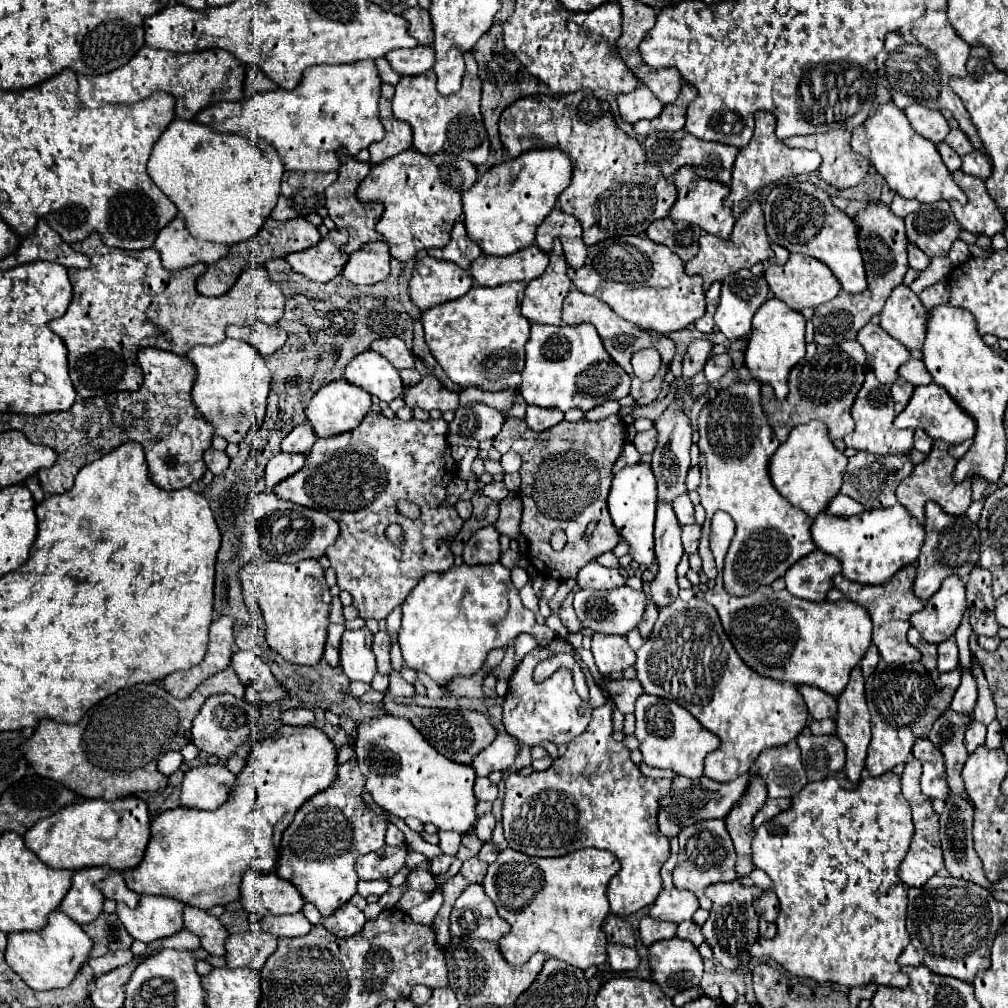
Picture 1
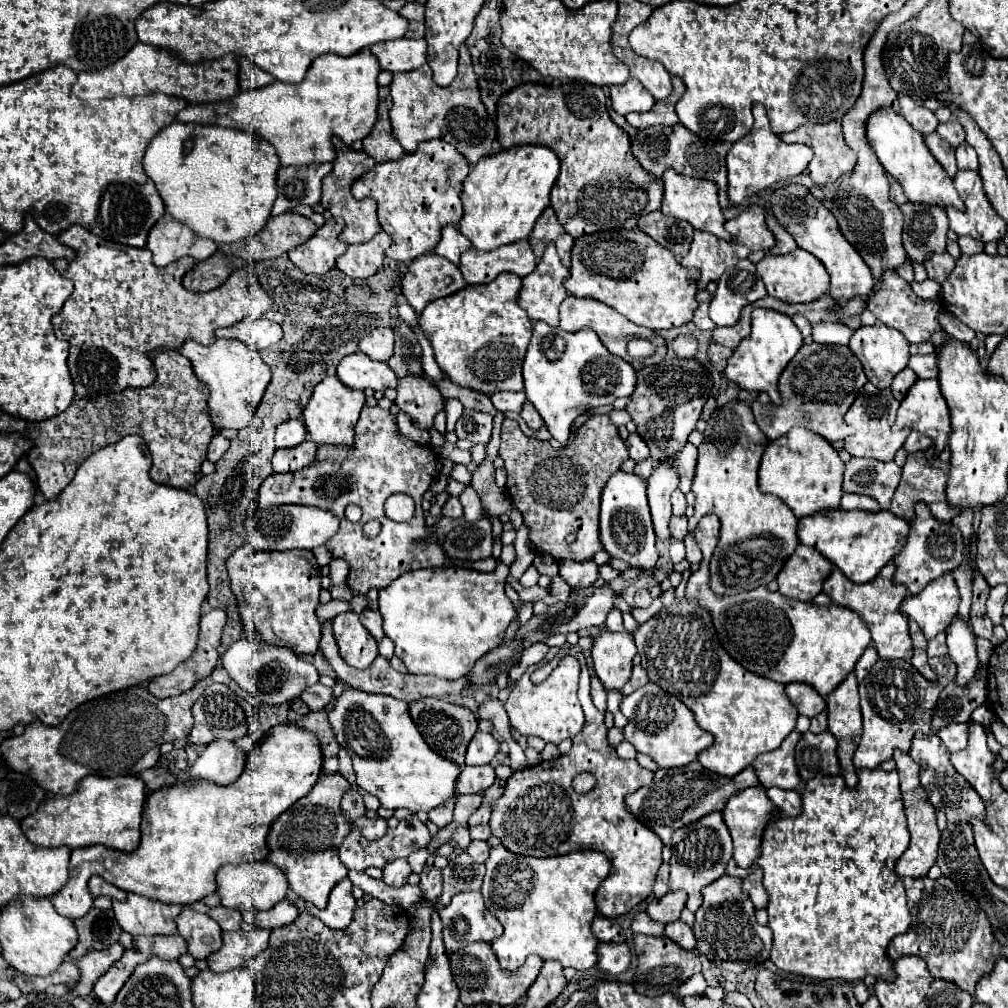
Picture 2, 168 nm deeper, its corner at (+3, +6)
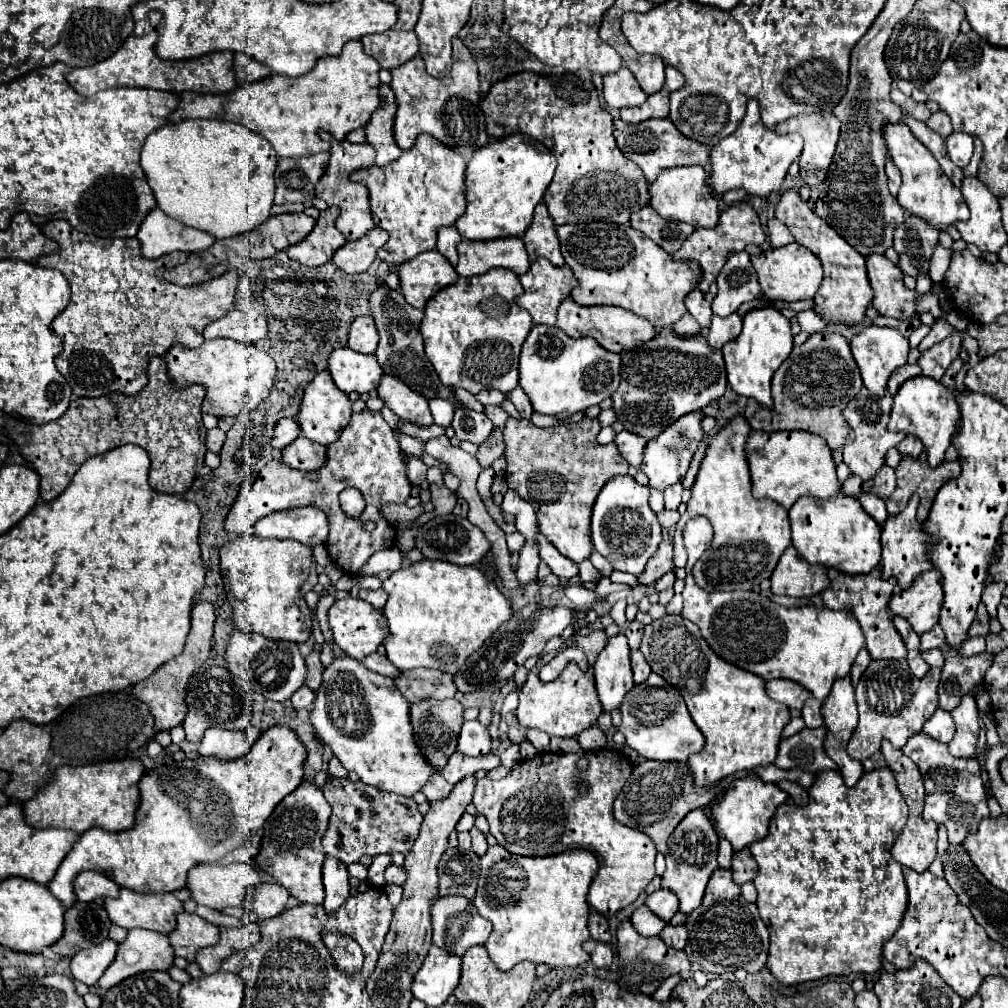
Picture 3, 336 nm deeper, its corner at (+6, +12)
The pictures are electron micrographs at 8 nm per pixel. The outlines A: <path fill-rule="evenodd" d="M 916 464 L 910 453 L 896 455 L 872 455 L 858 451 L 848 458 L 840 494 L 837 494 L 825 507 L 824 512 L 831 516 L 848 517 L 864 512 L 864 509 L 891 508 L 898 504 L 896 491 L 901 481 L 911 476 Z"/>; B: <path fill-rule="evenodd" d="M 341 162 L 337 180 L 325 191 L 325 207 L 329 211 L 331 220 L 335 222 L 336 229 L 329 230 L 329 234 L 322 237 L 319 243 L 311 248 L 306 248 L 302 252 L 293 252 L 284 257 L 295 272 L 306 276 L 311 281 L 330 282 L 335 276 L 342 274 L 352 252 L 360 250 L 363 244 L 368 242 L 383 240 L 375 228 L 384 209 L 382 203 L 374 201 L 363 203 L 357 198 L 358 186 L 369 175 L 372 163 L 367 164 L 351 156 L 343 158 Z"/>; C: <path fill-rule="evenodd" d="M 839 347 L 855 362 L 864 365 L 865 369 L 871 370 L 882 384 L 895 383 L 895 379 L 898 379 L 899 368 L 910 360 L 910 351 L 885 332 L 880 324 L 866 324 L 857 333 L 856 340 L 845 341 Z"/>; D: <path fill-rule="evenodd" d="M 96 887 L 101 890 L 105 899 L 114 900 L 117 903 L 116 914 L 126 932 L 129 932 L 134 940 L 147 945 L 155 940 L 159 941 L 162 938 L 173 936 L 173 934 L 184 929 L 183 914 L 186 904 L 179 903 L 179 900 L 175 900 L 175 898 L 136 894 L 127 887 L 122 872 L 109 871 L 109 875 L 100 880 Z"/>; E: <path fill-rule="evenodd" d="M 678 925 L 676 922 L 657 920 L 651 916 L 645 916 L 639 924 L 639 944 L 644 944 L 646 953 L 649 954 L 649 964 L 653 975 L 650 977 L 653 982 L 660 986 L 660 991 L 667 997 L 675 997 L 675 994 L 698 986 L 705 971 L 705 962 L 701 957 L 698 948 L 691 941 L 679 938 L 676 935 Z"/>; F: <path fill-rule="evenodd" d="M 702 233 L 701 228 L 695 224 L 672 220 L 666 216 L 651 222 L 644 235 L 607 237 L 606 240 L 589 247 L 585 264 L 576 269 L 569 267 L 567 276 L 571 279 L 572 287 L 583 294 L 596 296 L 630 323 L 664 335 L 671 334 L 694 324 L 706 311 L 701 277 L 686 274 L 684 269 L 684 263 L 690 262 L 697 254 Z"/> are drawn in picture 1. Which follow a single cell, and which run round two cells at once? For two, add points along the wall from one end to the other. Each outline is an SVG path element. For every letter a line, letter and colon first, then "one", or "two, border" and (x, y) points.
A: two, border (840, 494), (848, 495), (864, 508)
B: two, border (336, 229), (343, 229), (347, 233), (347, 240), (343, 249), (349, 254)
C: two, border (855, 341), (862, 347), (866, 355), (868, 368)
D: two, border (141, 895), (134, 908), (129, 907), (123, 902), (117, 903)
E: two, border (676, 935), (655, 941), (647, 950)
F: two, border (644, 235), (655, 242), (666, 245), (684, 262)

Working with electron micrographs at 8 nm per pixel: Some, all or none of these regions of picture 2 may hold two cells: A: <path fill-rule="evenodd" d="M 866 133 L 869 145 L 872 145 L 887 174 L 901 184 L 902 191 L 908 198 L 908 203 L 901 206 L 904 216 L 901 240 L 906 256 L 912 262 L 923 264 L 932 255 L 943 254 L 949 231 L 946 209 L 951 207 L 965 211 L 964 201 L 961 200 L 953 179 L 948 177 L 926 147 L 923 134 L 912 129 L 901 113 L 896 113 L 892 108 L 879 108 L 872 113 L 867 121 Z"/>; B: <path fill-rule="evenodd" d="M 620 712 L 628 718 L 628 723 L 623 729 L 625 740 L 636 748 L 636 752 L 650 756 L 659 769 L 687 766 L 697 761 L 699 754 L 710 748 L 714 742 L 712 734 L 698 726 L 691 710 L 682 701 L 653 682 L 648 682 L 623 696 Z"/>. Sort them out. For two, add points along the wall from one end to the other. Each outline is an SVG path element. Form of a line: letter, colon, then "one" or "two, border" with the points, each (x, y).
A: two, border (908, 201), (940, 205), (945, 209)
B: one

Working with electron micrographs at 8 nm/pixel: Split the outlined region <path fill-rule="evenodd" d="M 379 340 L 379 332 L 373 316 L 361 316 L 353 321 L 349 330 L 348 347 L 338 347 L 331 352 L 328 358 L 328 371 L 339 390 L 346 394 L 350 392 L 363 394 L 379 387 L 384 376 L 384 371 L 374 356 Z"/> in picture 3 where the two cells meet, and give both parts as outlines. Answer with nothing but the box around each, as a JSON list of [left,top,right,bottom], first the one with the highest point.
[[348,316,379,355],[328,347,384,392]]

